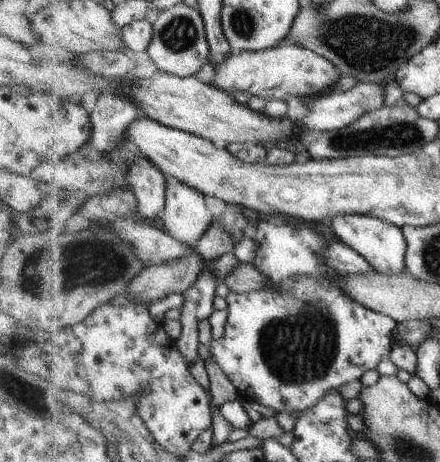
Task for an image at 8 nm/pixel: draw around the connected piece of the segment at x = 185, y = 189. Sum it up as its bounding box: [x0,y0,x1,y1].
[162,184,216,248]

